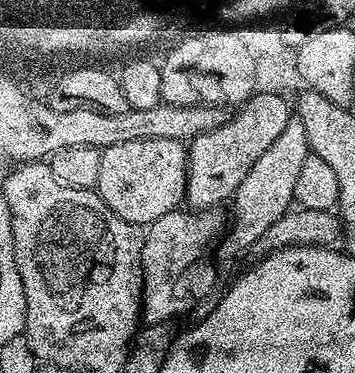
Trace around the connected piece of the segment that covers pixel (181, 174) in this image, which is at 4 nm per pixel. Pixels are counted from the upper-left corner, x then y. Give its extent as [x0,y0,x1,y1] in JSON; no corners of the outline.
[94,140,188,228]

